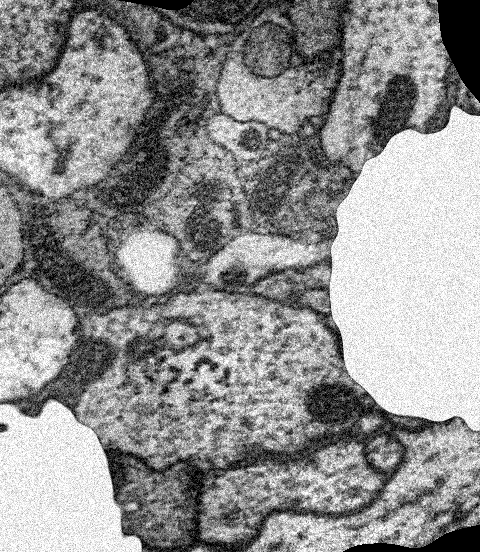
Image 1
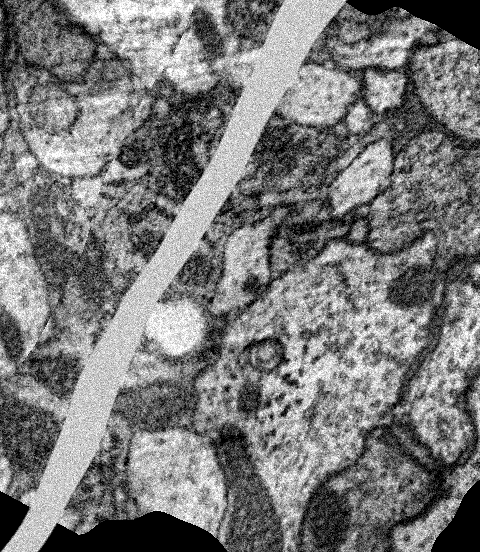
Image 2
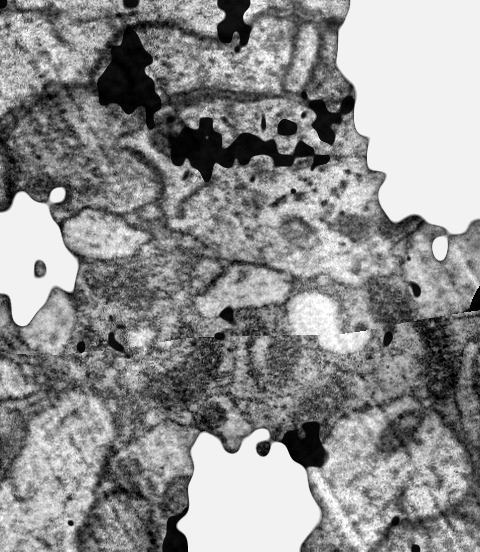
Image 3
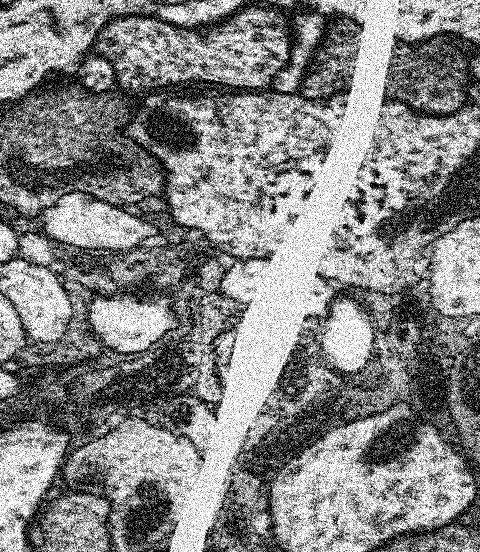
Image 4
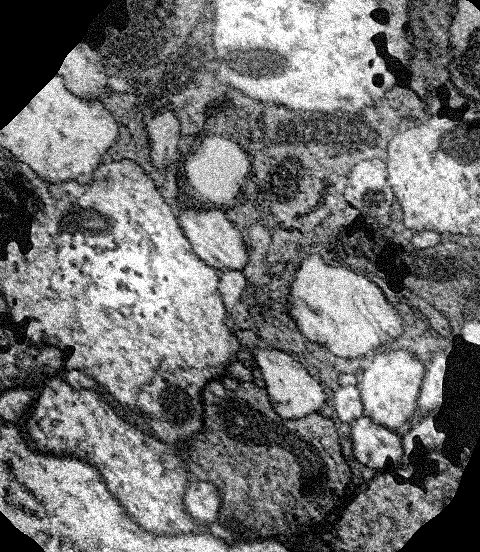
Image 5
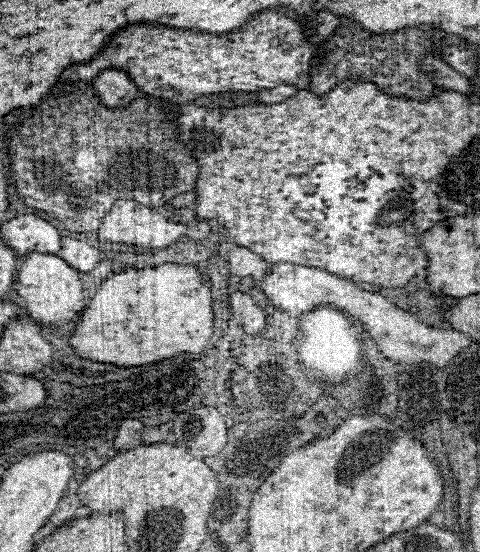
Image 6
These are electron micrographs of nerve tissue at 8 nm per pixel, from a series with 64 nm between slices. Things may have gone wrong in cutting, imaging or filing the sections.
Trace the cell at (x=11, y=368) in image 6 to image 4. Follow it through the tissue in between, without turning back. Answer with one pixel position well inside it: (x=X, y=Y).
(x=1, y=334)

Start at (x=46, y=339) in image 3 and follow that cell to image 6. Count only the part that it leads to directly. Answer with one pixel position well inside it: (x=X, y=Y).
(x=52, y=291)

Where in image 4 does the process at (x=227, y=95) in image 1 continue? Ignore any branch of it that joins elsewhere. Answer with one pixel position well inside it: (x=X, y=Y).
(x=137, y=454)

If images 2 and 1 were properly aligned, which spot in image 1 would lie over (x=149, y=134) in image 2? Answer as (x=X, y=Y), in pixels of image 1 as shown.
(x=282, y=133)

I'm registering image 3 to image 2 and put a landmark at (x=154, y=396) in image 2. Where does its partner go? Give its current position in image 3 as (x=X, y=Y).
(x=385, y=313)

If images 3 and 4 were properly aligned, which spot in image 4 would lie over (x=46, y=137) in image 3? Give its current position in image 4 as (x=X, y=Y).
(x=31, y=127)

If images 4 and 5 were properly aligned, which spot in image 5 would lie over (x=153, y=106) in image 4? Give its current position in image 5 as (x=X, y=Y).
(x=174, y=434)

